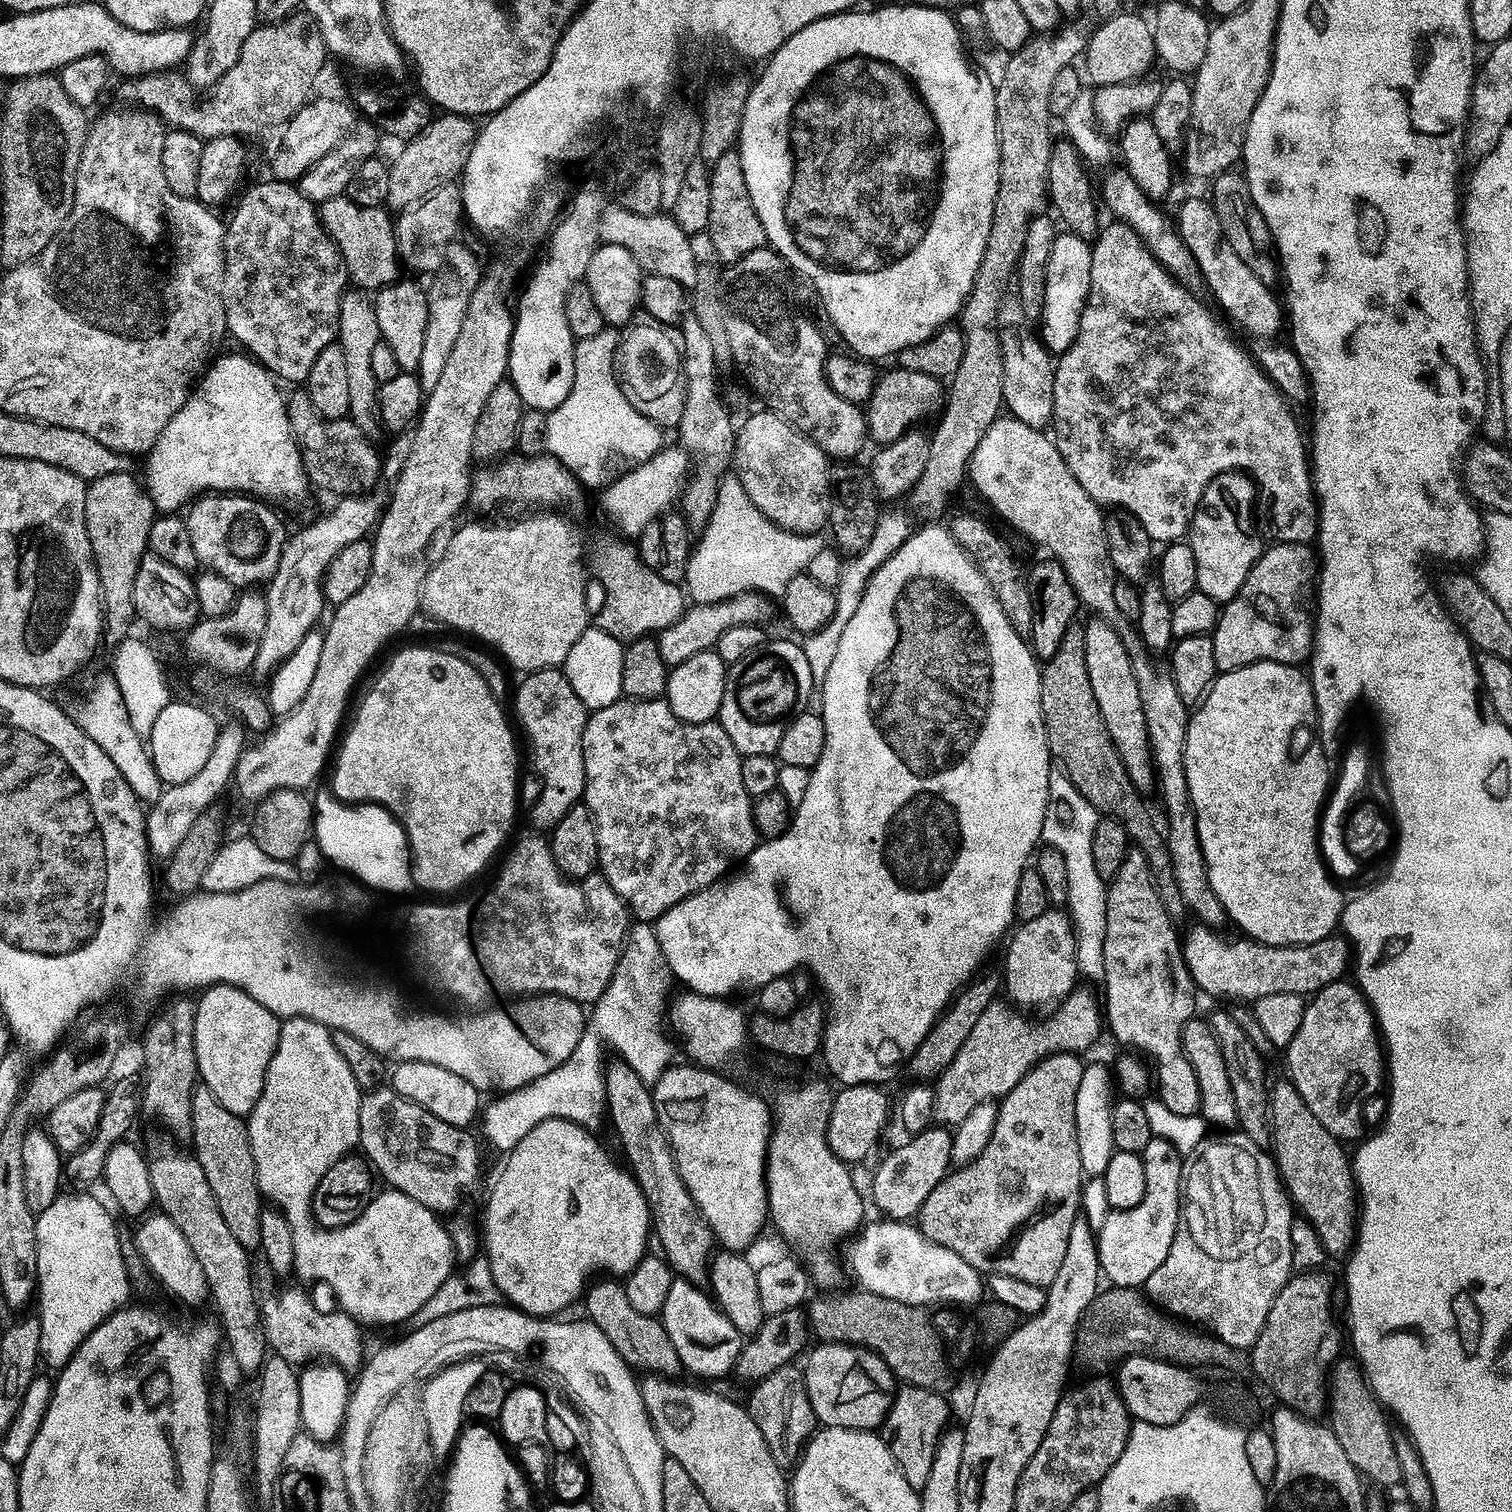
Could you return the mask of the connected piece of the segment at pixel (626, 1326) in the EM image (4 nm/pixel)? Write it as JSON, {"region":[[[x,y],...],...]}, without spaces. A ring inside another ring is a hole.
{"region":[[[597,1279],[586,1293],[586,1304],[587,1300],[587,1319],[603,1330],[614,1350],[618,1350],[618,1354],[633,1369],[645,1368],[648,1374],[672,1374],[675,1368],[681,1367],[678,1350],[674,1350],[674,1342],[670,1342],[663,1319],[638,1314],[638,1310],[630,1306],[628,1289],[619,1279]]]}

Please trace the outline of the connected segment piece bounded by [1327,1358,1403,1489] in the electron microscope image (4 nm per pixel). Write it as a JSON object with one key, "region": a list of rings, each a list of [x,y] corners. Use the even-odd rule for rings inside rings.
{"region":[[[1341,1358],[1332,1366],[1328,1403],[1332,1421],[1332,1433],[1342,1442],[1342,1450],[1346,1450],[1346,1458],[1354,1462],[1365,1481],[1377,1484],[1380,1488],[1399,1489],[1403,1482],[1401,1463],[1398,1462],[1395,1450],[1393,1425],[1388,1425],[1389,1417],[1376,1395],[1372,1393],[1368,1379],[1364,1377],[1364,1369],[1355,1359]],[[1385,1416],[1385,1417],[1384,1417]],[[1388,1419],[1388,1420],[1387,1420]]]}

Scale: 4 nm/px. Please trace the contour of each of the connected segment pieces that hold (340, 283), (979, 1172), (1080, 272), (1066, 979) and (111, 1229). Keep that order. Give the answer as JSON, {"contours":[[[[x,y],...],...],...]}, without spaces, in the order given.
{"contours":[[[[271,182],[272,184],[260,184],[252,188],[248,193],[243,193],[239,201],[240,209],[236,212],[232,224],[230,220],[230,248],[231,256],[227,267],[227,310],[228,310],[228,332],[231,339],[234,338],[241,344],[241,349],[247,350],[255,359],[259,360],[277,381],[289,380],[292,386],[303,385],[311,376],[314,364],[318,361],[319,355],[328,347],[337,343],[340,334],[340,315],[344,297],[350,291],[350,279],[347,270],[347,263],[339,246],[332,240],[332,236],[324,228],[321,220],[321,213],[317,205],[303,195],[301,189],[292,182]]],[[[1058,1053],[1056,1056],[1046,1057],[1031,1072],[1026,1074],[1022,1078],[1022,1082],[1018,1086],[1014,1086],[1014,1090],[1003,1097],[1002,1103],[999,1105],[1000,1113],[998,1114],[997,1128],[994,1130],[992,1140],[990,1140],[990,1144],[988,1144],[983,1154],[973,1164],[968,1167],[961,1167],[947,1180],[940,1183],[935,1188],[934,1193],[930,1194],[930,1198],[923,1204],[923,1208],[917,1216],[916,1224],[928,1240],[952,1250],[983,1276],[1016,1278],[1016,1280],[1048,1290],[1062,1268],[1074,1224],[1082,1212],[1083,1187],[1086,1183],[1084,1163],[1080,1158],[1080,1146],[1078,1146],[1078,1125],[1075,1122],[1078,1088],[1082,1083],[1083,1072],[1086,1067],[1085,1061],[1082,1062],[1082,1060],[1079,1055]]],[[[1075,233],[1057,235],[1051,252],[1046,282],[1045,314],[1042,321],[1044,347],[1053,354],[1063,354],[1074,346],[1080,333],[1080,323],[1090,290],[1090,270],[1093,266],[1093,247]]],[[[1050,908],[1041,918],[1023,923],[1019,928],[1011,937],[1013,940],[1006,956],[1004,988],[1006,992],[1008,990],[1009,1001],[1028,1008],[1059,1005],[1075,991],[1080,980],[1075,925],[1071,915],[1063,909]]],[[[92,1194],[59,1195],[59,1197],[37,1217],[36,1233],[38,1234],[38,1319],[42,1326],[40,1351],[43,1363],[63,1370],[81,1348],[87,1337],[117,1312],[123,1311],[133,1297],[133,1285],[123,1260],[120,1241],[121,1233],[111,1212]]]]}

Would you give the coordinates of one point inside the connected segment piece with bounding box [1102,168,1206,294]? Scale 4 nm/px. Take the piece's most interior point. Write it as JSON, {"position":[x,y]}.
{"position":[1130,205]}

